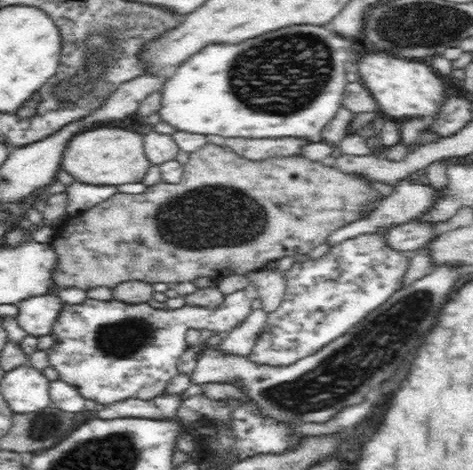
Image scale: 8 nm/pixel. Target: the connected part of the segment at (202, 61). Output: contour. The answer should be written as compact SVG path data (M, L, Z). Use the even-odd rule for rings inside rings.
M295 25L267 32L242 44L212 44L189 56L164 82L159 92L157 113L176 131L188 134L214 134L224 138L270 139L274 136L300 136L312 143L321 140L322 126L343 106L346 71L352 68L361 46L336 35L326 26Z

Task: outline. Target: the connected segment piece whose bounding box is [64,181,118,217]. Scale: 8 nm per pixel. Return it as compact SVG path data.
M74 181L65 186L65 217L88 210L116 193L114 186L96 186Z

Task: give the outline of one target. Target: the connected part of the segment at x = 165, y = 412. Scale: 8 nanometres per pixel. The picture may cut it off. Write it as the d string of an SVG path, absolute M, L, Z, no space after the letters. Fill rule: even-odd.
M178 394L160 395L152 400L128 399L114 402L102 410L94 412L96 418L149 418L150 420L172 420L178 405L182 402Z

